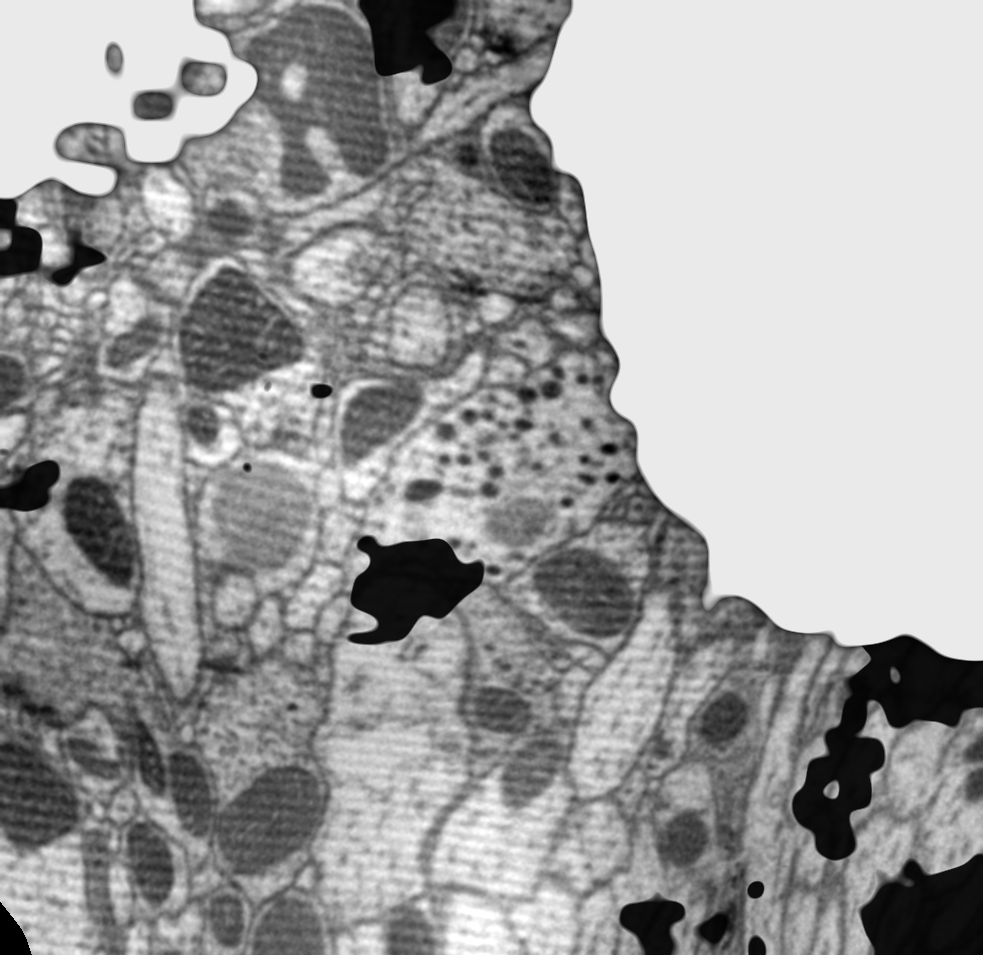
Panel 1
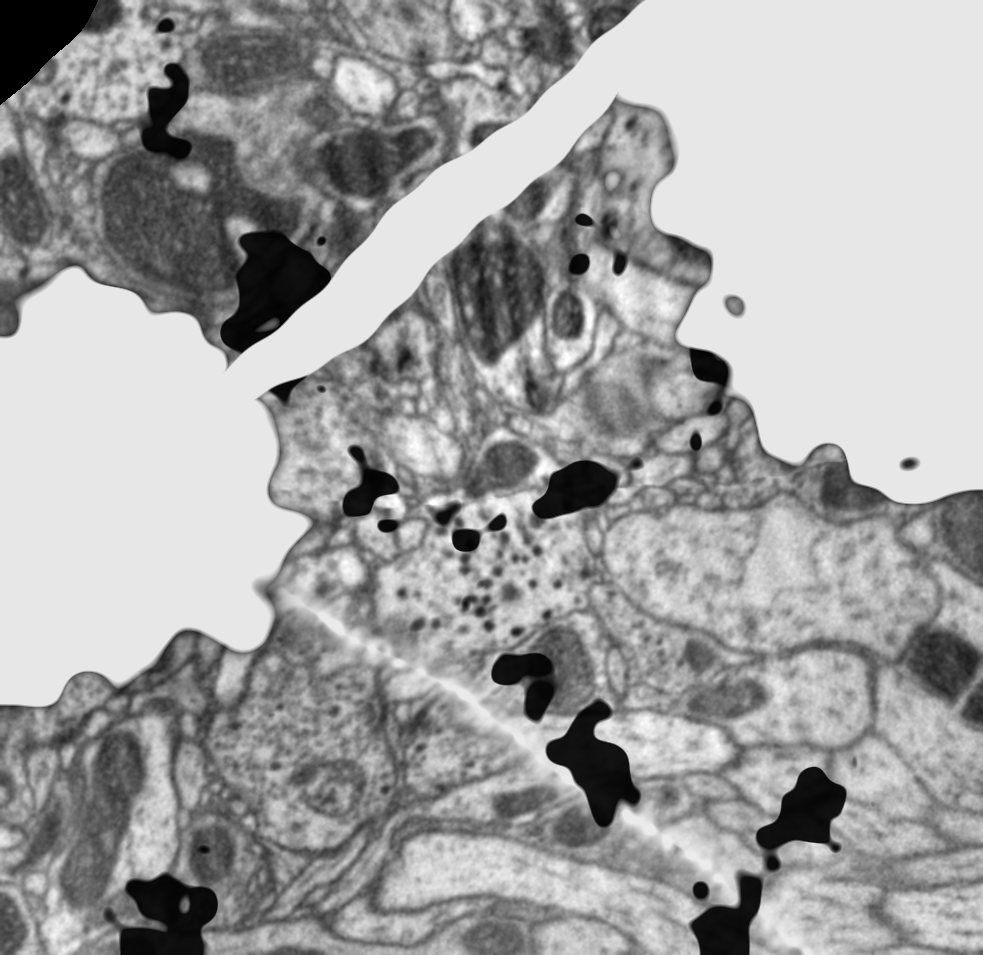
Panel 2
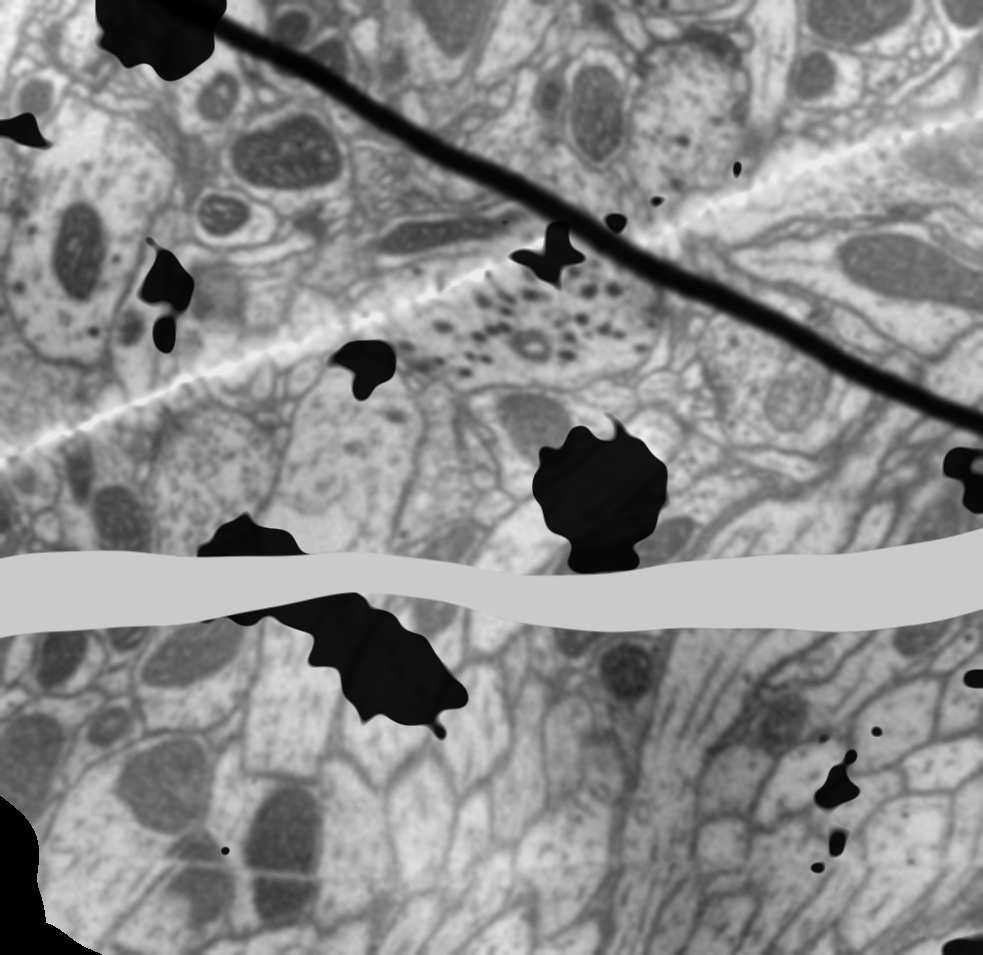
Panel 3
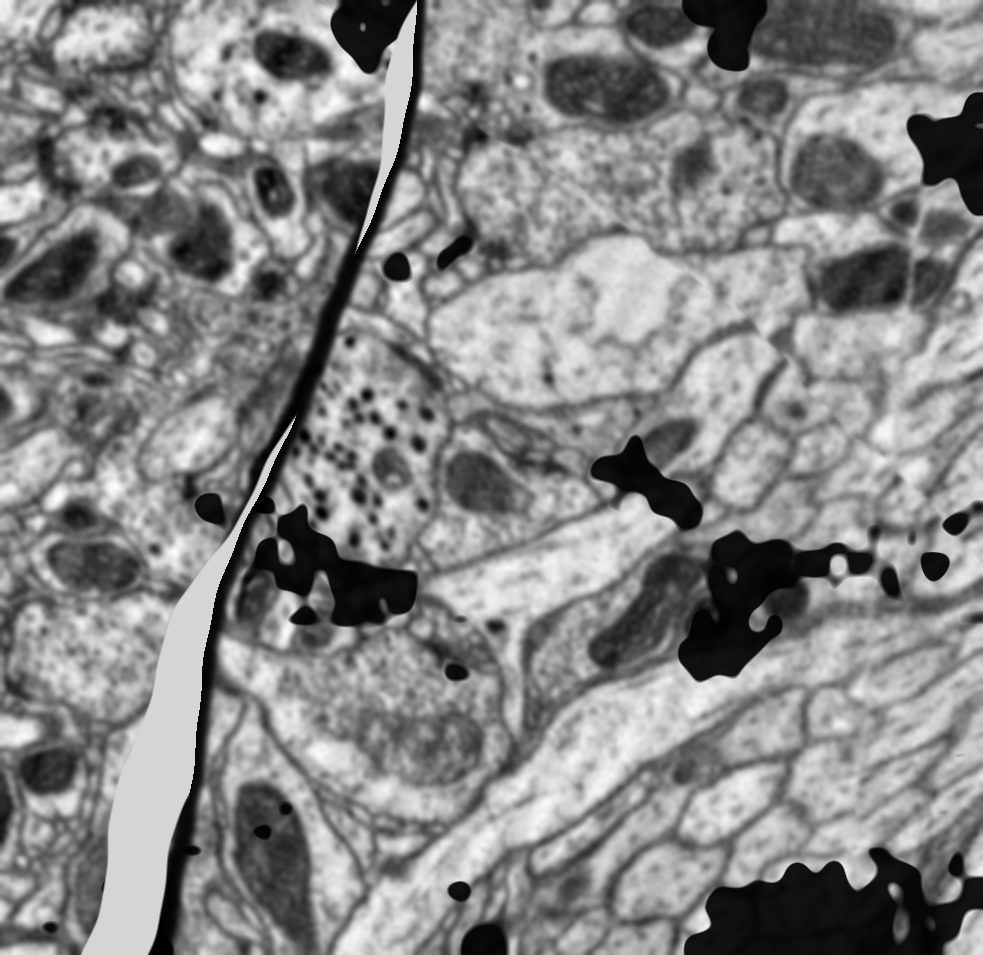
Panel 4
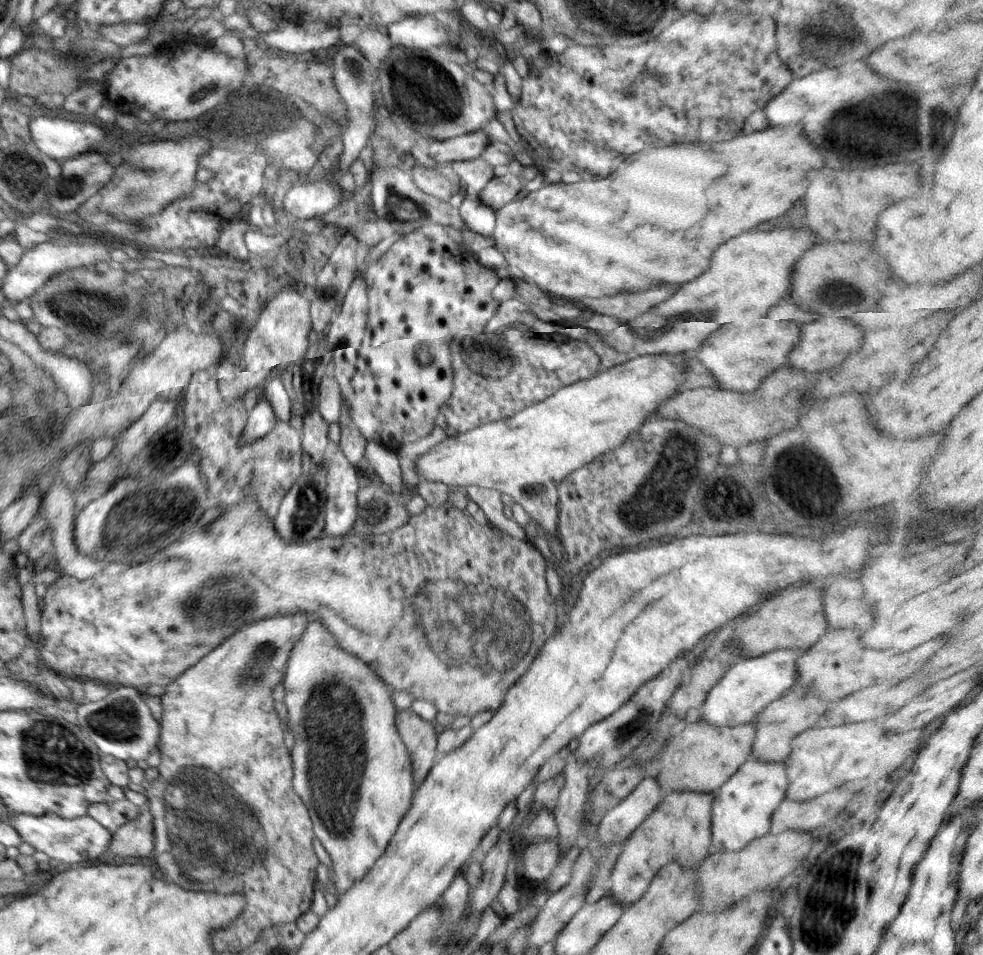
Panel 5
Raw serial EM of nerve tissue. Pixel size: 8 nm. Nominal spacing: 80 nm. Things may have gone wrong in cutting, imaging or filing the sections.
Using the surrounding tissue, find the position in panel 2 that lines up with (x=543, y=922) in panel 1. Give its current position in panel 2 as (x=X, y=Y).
(x=896, y=782)

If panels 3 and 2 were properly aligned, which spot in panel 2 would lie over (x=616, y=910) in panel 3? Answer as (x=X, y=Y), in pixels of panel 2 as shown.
(x=756, y=954)

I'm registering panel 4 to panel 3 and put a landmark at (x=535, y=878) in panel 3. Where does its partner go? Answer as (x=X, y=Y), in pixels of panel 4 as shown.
(x=880, y=512)

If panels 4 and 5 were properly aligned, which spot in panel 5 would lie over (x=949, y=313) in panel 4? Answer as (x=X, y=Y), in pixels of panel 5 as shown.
(x=969, y=164)

